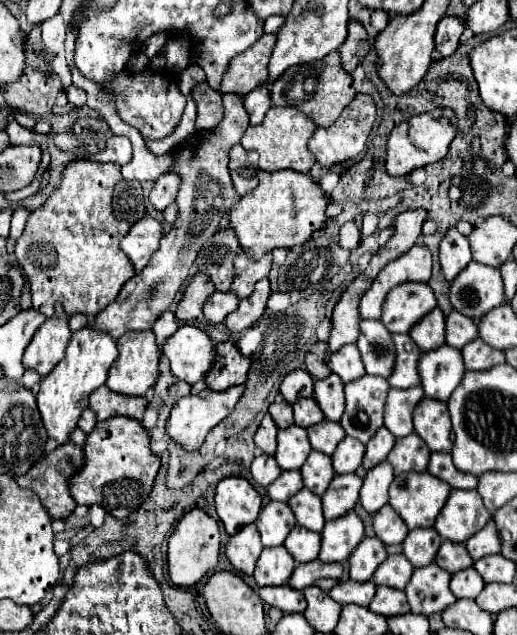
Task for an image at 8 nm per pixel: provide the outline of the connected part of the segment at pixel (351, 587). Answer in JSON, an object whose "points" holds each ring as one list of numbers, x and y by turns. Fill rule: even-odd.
{"points":[[339,582,331,588,329,596,339,602,339,604,359,604,359,606,369,606,369,602,375,596,375,584,369,582]]}

